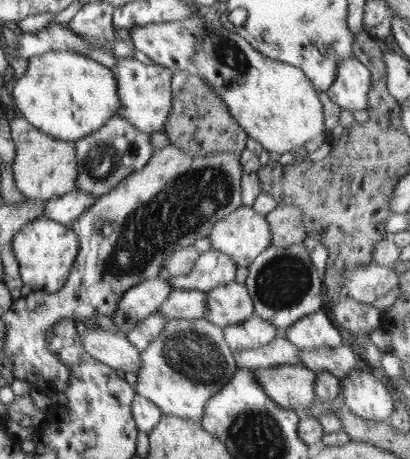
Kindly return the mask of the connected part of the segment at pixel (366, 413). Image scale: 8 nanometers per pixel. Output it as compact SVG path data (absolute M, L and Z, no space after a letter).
M364 362L354 367L347 378L340 378L346 409L373 422L389 422L394 400L382 382L370 374Z

